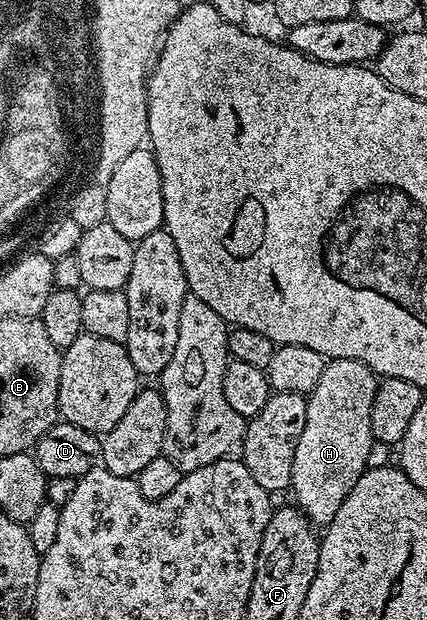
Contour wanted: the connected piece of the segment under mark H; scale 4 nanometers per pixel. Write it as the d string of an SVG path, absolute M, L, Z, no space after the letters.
M328 359L322 369L322 378L312 394L307 396L306 426L302 429L302 437L298 437L298 449L294 449L294 473L290 495L293 495L295 506L317 528L323 529L330 521L334 521L334 513L346 501L346 493L354 489L358 477L367 471L369 466L366 456L370 454L373 443L370 413L374 409L378 377L362 361L353 359Z

